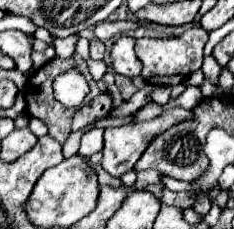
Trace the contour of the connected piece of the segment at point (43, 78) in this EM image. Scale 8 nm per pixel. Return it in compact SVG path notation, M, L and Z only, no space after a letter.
M74 52L68 60L62 60L62 58L54 56L48 64L44 64L44 66L38 68L38 70L34 70L34 72L30 74L30 78L28 78L26 92L24 92L28 116L40 118L40 120L48 126L48 134L50 134L52 138L56 138L58 142L64 142L64 140L68 138L68 134L70 134L70 122L72 122L72 116L74 116L77 108L66 108L65 106L62 106L58 100L54 100L54 96L52 96L52 82L54 82L54 78L56 78L60 72L66 72L70 66L76 66L76 68L86 76L86 80L88 80L88 84L90 84L90 88L92 88L92 90L90 90L90 96L88 96L89 103L96 98L98 94L102 94L102 90L96 86L96 82L92 80L92 76L90 76L90 72L88 72L86 60L84 60L82 56L78 56L76 52Z

